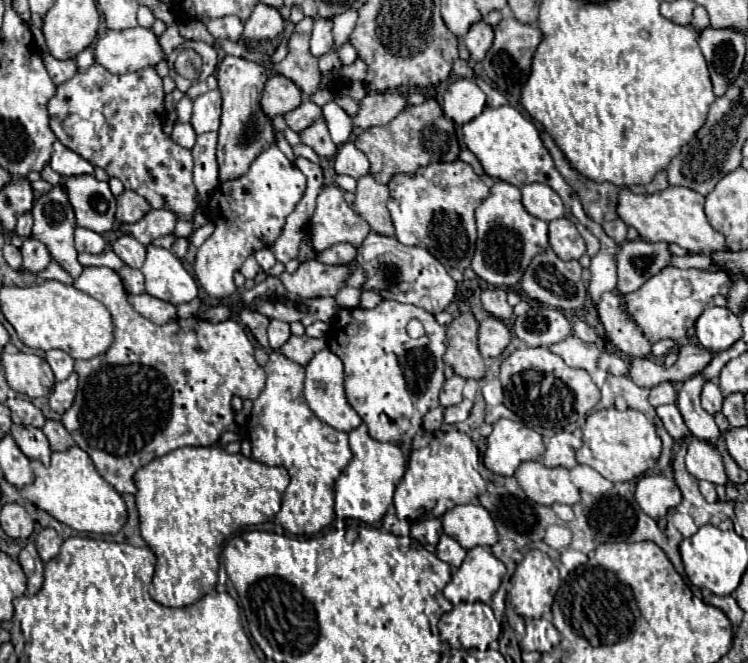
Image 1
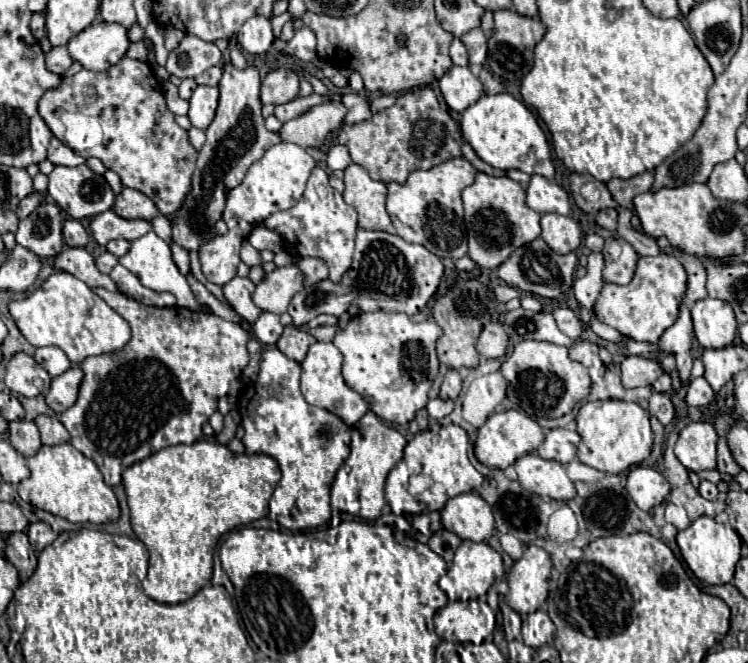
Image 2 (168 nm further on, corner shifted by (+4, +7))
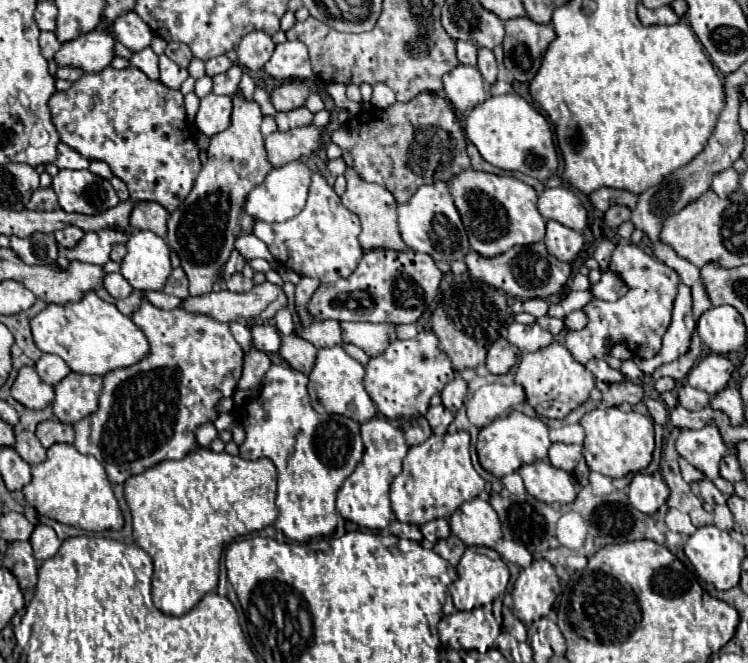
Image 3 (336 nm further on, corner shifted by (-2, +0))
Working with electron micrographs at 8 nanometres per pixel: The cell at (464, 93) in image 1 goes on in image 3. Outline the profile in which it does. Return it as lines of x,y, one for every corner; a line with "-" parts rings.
458,64
444,76
444,90
452,106
460,112
468,112
488,98
478,68
464,64

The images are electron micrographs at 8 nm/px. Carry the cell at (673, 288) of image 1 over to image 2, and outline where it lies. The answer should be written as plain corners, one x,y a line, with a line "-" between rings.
656,255
656,257
638,257
636,271
632,281
626,287
604,285
602,293
594,301
594,315
598,321
618,329
622,335
642,341
656,343
658,337
676,321
678,301
682,301
686,291
686,271
674,257

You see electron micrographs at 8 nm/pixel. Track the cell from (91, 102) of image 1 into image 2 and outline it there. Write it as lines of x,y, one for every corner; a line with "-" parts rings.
124,57
106,71
94,73
82,69
72,77
64,77
56,89
48,89
42,95
38,113
64,145
70,145
70,149
82,153
86,159
98,157
106,169
120,175
124,187
148,195
164,217
170,217
170,213
182,205
186,193
190,191
190,177
196,167
198,151
188,141
188,133
174,121
174,113
166,107
162,85
156,81
148,63

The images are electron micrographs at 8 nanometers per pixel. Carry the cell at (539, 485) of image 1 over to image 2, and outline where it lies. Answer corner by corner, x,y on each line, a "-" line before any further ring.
538,449
520,457
514,463
514,469
518,473
520,485
524,489
530,489
530,493
556,501
570,501
572,497
576,497
576,489
568,479
566,467
558,461
542,459
538,455

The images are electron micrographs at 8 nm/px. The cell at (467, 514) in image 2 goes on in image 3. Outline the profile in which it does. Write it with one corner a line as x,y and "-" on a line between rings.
474,498
464,502
450,516
450,530
458,536
466,546
488,546
492,548
500,538
500,520
490,502
482,498

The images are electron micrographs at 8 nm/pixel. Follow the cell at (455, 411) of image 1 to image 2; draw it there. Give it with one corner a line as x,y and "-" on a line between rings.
436,397
436,399
430,399
428,405
426,405
428,415
434,417
434,419
446,417
452,409
454,409
454,403
452,403
452,401
442,401
442,399
438,399
438,397

